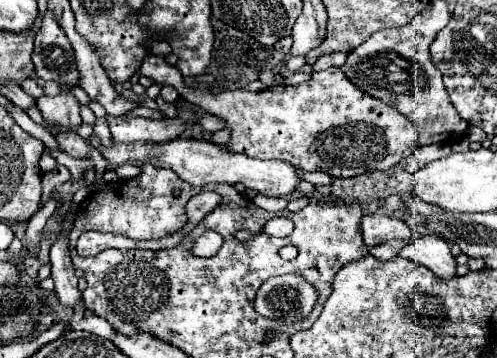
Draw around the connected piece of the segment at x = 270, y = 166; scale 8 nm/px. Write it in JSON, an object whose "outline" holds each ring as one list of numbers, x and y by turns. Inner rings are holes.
{"outline":[[96,134,90,136,90,144,112,164,112,166,122,166,124,162,142,162,142,164,152,164,152,166,166,166,172,168,180,178,190,182,192,186,206,186,210,182,228,182,228,184,244,184,250,190,256,190,264,196,288,196,294,192,296,184,300,178,296,178,294,166,286,162,264,162,264,160,254,160,248,158,246,154,230,152,224,146,216,146,206,140,194,140,194,138,176,138,170,142,128,142,120,144,112,140,110,148,104,148]]}

